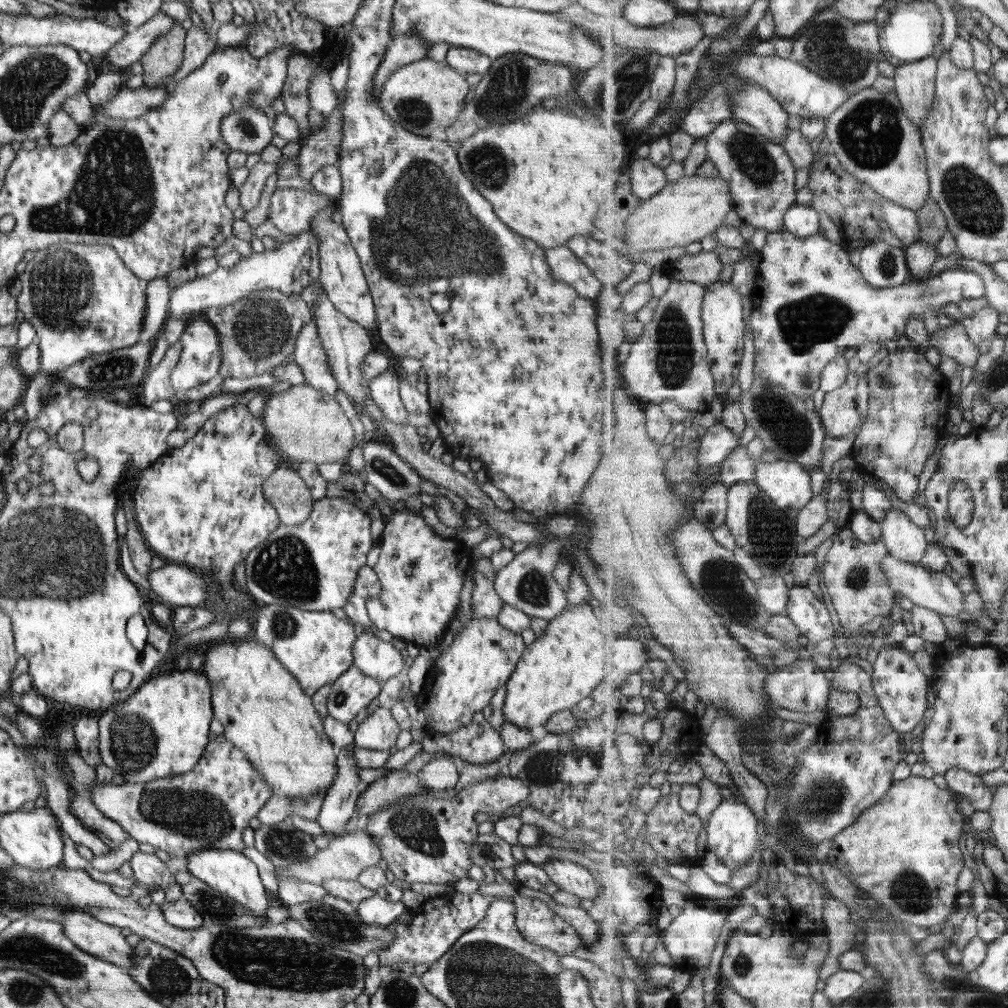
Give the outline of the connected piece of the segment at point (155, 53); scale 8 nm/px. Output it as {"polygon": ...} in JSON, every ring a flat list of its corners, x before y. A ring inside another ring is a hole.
{"polygon":[[177,23,141,56,145,88,158,88,162,78,178,71,183,63,185,36,186,31]]}

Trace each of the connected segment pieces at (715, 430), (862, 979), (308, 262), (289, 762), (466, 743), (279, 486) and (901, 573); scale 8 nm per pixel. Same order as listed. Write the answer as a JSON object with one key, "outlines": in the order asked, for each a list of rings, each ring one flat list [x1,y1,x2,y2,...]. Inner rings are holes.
{"outlines":[[[718,422,708,428,702,438,701,464,714,466,723,462,742,444,742,436,723,422]],[[843,968,832,978,826,980,825,993,830,997,832,1003,842,1005,845,1000,854,998,856,993,866,986,869,976,869,973]],[[309,231,296,235,289,242,281,242,278,249,243,256,233,267,218,267,207,275,182,283,169,294,169,316,194,318,205,315,213,307,221,308,242,303,249,294,263,289,274,289,299,296,312,281,319,278,318,239]],[[255,638,242,639,242,641,222,640,216,645,209,646,203,653,204,660,202,671,207,676,212,689,212,709,215,716,222,726,224,726,223,737,227,738,243,755,251,762,251,765,263,776,267,785,271,788,273,796,287,796,288,798,305,798,313,792,327,790,331,787,335,775,337,774,337,756,334,754,332,742,324,733,323,718,316,712,313,706,313,700,308,697,300,687,298,680,280,664,280,661,274,656,274,653,266,646,258,643]],[[472,724,459,728,447,736,430,734,423,740,424,752,461,758,472,764,488,764,505,753,501,733,491,725]],[[277,468,262,486,265,499,277,510,282,524,293,527,311,513,314,500,300,472]],[[892,554,886,556,884,569,886,569,886,575,890,578,890,585,912,600,914,604,936,610,936,612,940,612,944,616,955,618,958,618,962,611,966,611,967,595,958,586,958,582,950,576,950,570,936,572,936,570,929,570,922,564,900,560,900,558,896,558]]]}

